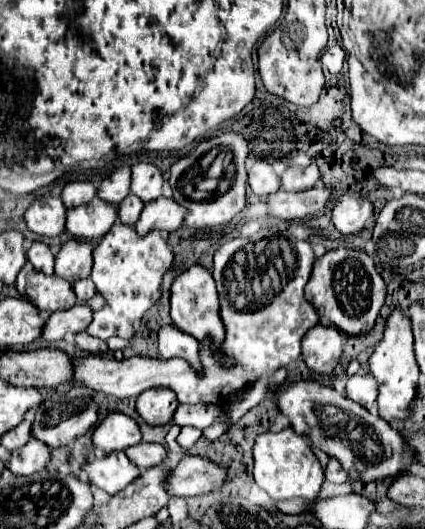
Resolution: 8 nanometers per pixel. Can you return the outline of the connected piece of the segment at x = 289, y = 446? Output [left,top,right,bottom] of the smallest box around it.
[254,428,324,500]

